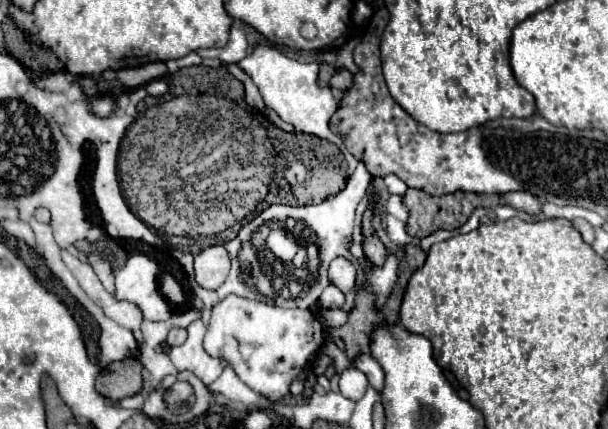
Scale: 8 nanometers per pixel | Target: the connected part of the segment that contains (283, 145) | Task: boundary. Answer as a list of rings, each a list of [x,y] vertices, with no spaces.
[[[274,123],[268,127],[268,137],[278,149],[276,155],[276,177],[270,185],[266,203],[284,203],[284,205],[308,205],[320,203],[330,195],[336,195],[346,185],[346,161],[340,161],[340,149],[326,139],[308,135],[308,133],[286,133]]]

